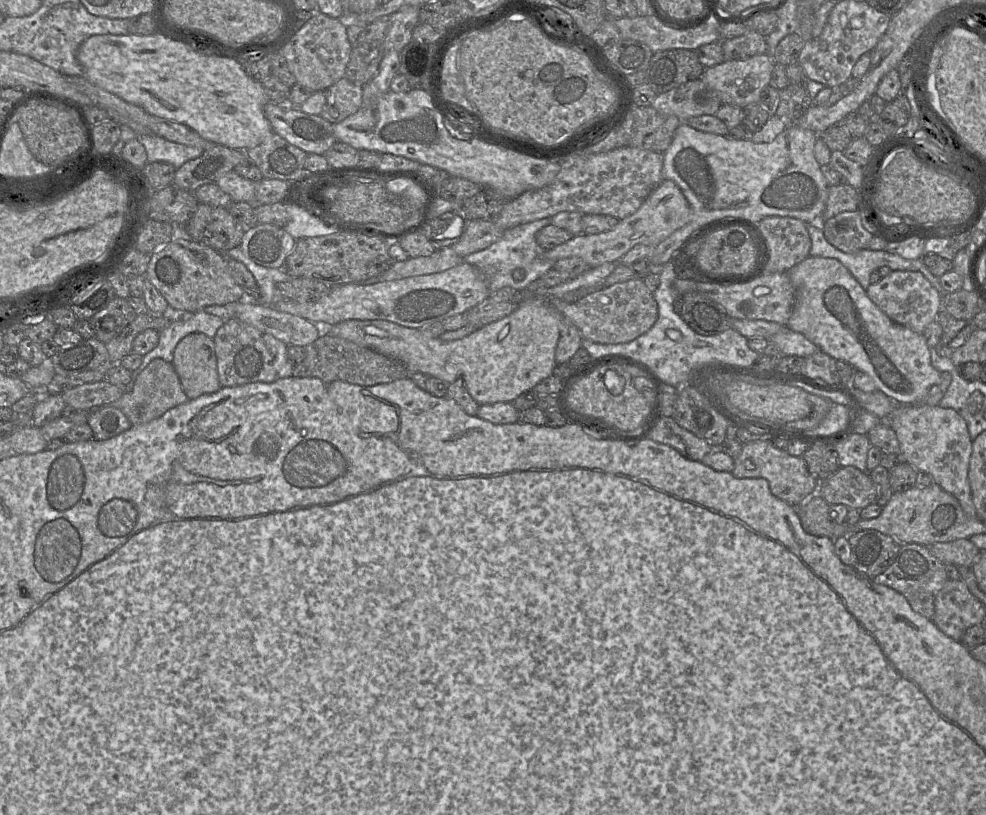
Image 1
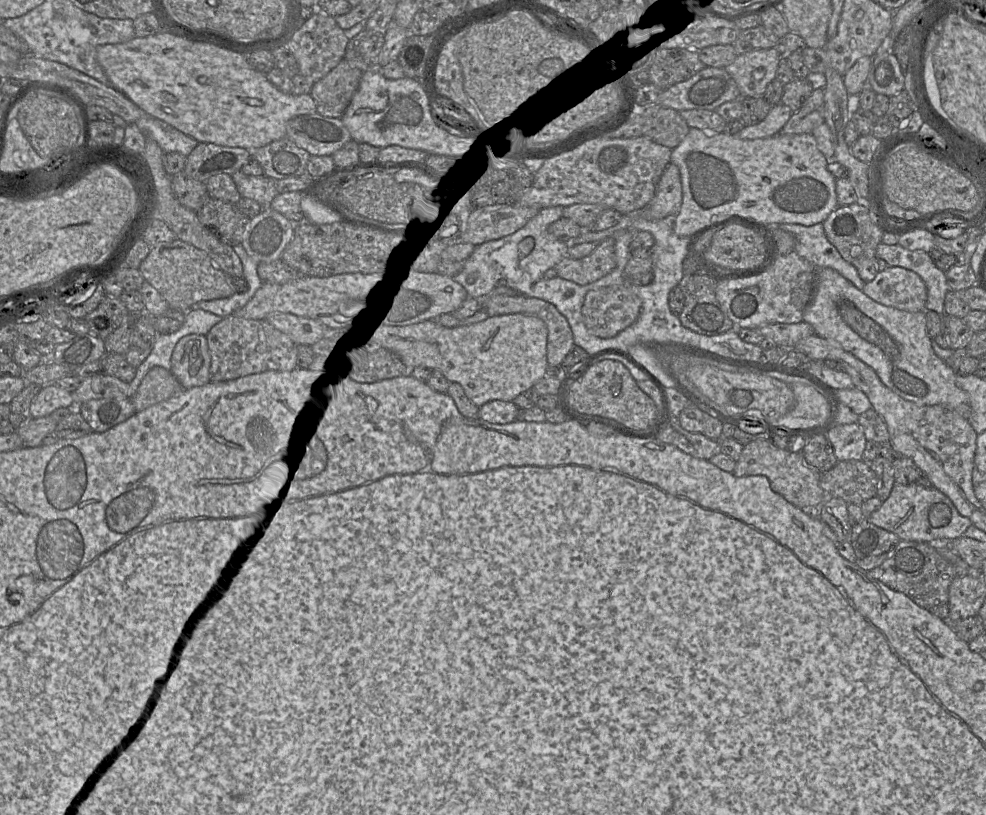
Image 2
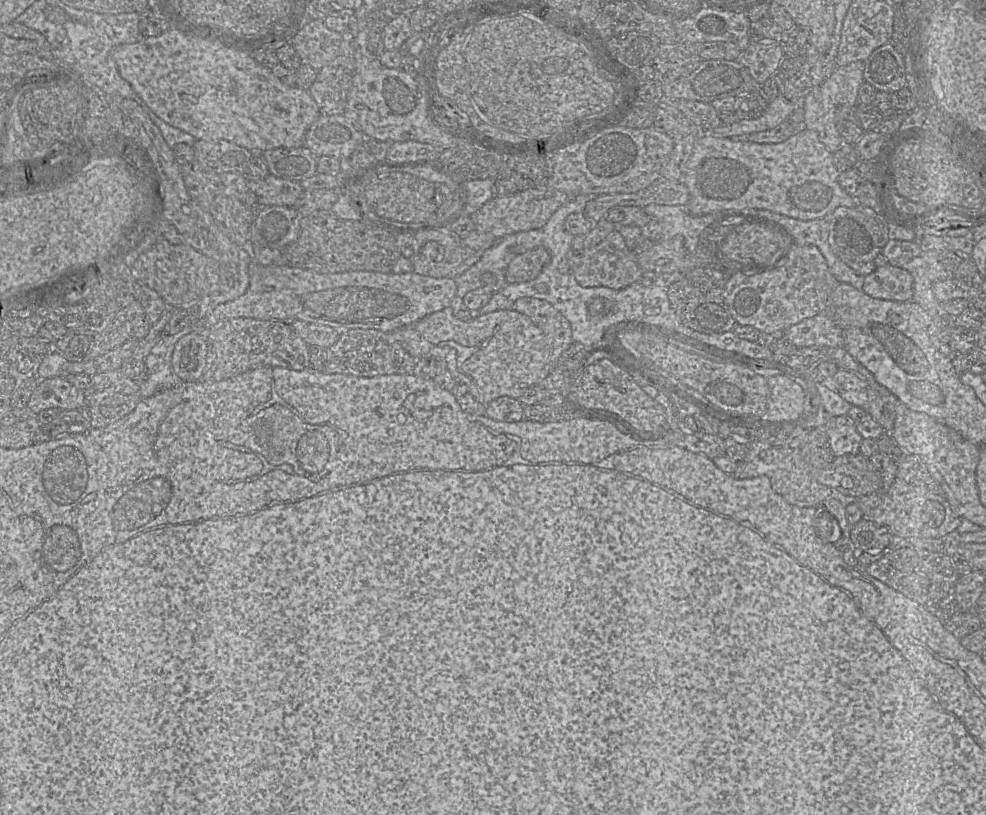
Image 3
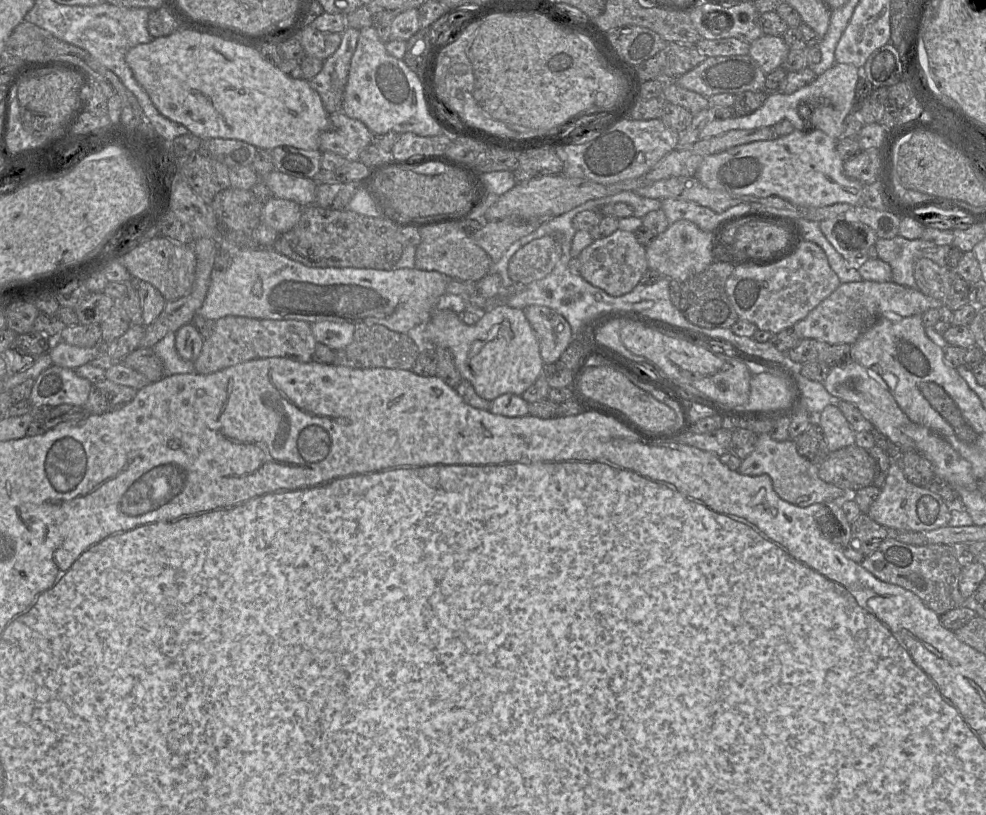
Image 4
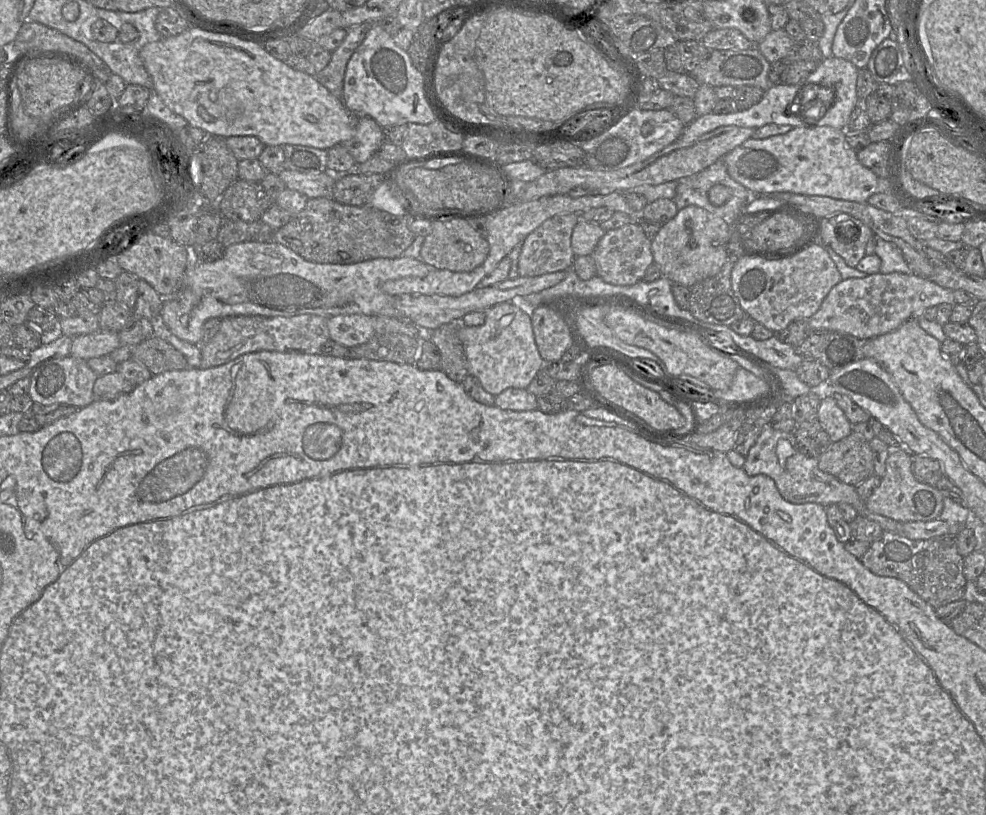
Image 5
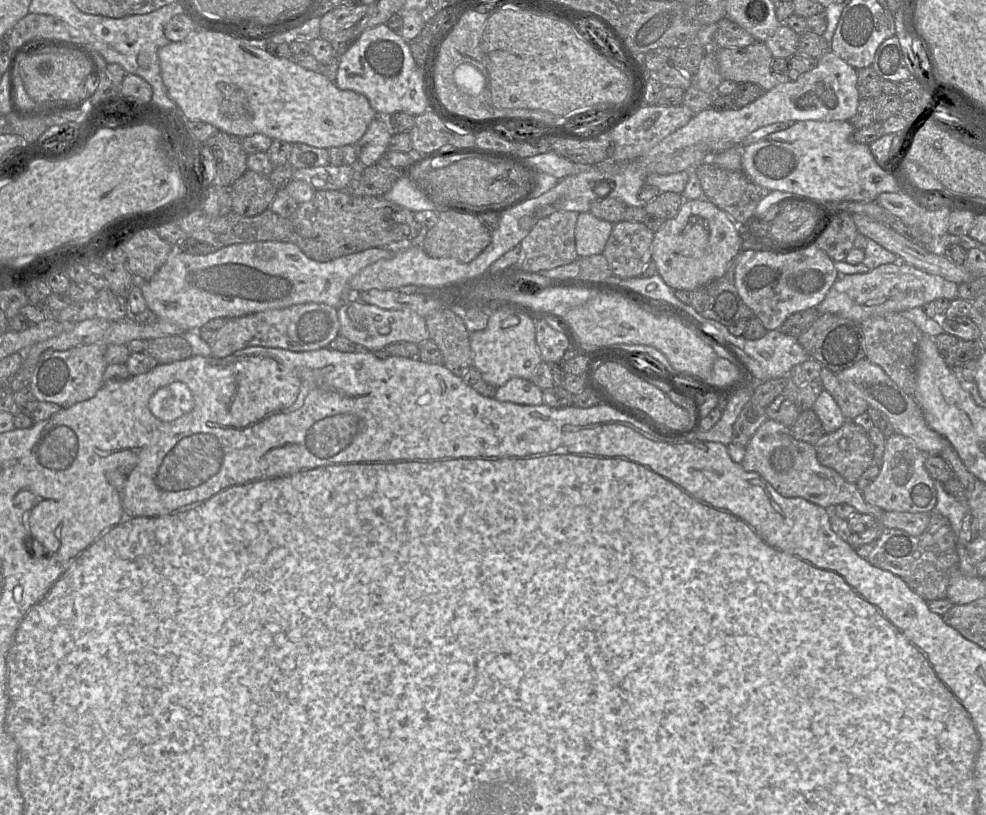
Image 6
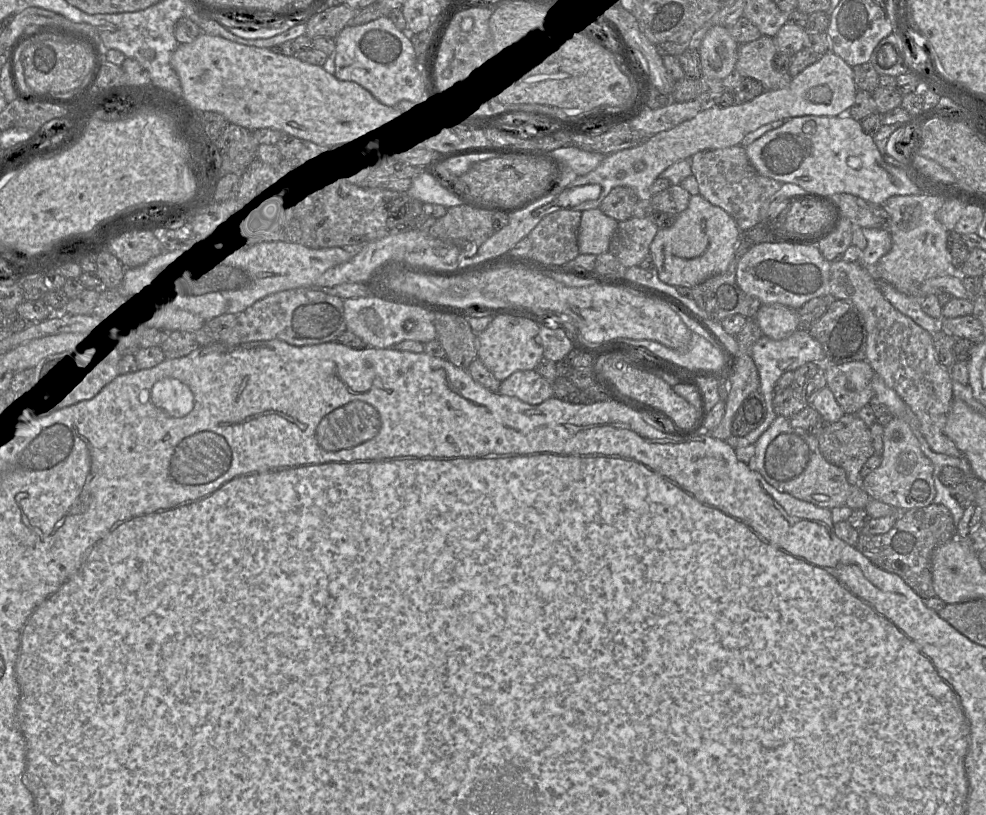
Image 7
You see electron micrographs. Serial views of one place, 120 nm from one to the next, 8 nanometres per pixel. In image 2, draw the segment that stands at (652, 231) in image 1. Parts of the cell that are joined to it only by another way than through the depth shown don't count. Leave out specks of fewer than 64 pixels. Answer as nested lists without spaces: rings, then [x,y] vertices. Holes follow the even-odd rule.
[[[669,163],[663,171],[658,183],[653,199],[642,209],[635,210],[640,211],[640,216],[644,219],[655,221],[661,220],[667,216],[676,216],[680,210],[682,203],[682,183],[679,168]]]

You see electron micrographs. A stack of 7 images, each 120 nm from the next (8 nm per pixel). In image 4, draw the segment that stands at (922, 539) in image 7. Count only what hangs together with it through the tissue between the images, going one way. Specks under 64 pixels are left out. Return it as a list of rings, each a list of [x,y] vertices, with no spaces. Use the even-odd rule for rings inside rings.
[[[888,537],[874,552],[865,556],[860,565],[879,580],[913,592],[939,616],[964,605],[966,600],[959,590],[962,566],[955,557],[953,545],[912,545]]]

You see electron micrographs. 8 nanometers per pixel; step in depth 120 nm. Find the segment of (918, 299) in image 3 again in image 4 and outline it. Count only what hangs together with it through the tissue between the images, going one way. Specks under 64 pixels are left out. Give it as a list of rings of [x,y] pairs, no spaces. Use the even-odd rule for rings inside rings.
[[[899,235],[891,239],[878,238],[875,246],[878,258],[891,267],[892,281],[909,288],[917,288],[914,278],[916,260],[927,258],[943,267],[952,248],[952,245],[936,245],[922,239],[909,240]]]

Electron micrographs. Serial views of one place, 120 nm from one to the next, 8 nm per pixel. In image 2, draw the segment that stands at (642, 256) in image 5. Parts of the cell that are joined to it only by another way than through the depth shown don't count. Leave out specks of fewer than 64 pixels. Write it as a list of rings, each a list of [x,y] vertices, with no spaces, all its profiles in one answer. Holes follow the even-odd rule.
[[[608,237],[597,248],[581,259],[565,257],[553,268],[557,276],[578,285],[593,283],[609,274],[616,266],[615,239]]]

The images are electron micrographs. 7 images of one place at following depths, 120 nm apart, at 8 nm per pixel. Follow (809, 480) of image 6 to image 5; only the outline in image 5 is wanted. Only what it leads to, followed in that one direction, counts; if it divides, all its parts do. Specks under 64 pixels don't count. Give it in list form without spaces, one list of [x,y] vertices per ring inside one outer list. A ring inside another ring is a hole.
[[[770,426],[764,428],[756,443],[750,449],[748,455],[746,456],[745,464],[743,466],[744,471],[749,476],[755,476],[758,474],[764,474],[772,478],[776,484],[778,491],[781,496],[792,503],[817,503],[823,506],[828,506],[832,504],[847,503],[853,506],[859,515],[865,516],[867,519],[875,521],[878,523],[884,531],[893,532],[901,534],[901,522],[893,520],[891,518],[882,516],[880,514],[873,513],[869,511],[865,506],[865,501],[860,498],[857,493],[855,486],[846,484],[833,475],[823,472],[818,467],[818,458],[810,457],[804,454],[798,447],[798,443],[795,439],[793,432],[784,432],[780,430],[775,430]]]

